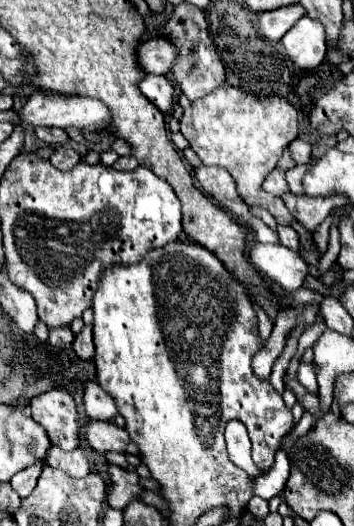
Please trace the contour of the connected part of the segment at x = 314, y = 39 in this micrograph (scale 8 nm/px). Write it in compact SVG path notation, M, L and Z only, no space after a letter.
M303 16L281 42L297 68L317 68L327 52L323 24L309 16Z

